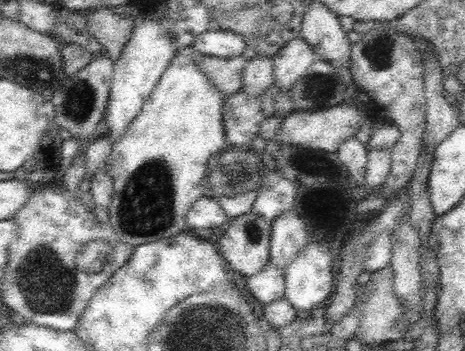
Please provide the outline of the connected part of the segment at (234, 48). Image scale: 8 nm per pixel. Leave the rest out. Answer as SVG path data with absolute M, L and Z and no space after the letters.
M208 30L204 34L197 34L193 38L191 47L202 54L216 58L236 58L242 56L247 46L244 38L235 32Z

